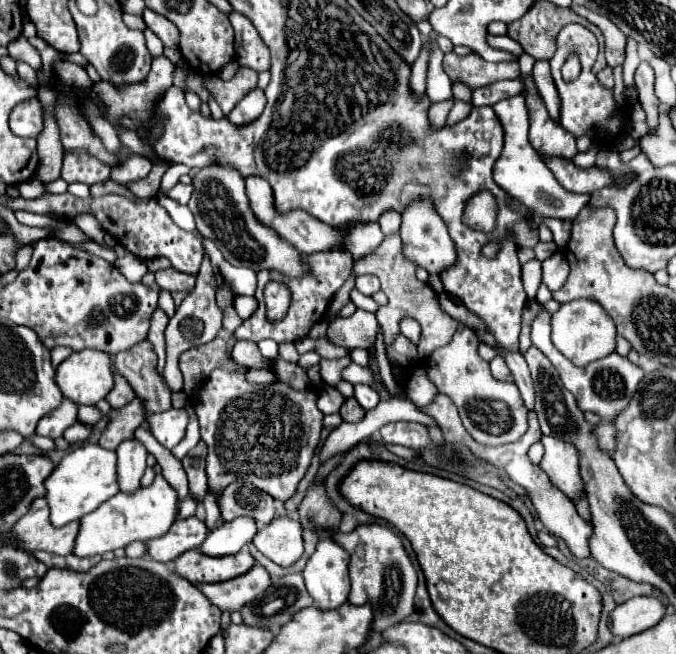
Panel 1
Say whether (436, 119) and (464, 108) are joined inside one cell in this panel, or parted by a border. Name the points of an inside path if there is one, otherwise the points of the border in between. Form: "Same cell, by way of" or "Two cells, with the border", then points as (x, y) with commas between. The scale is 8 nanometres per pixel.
Two cells, with the border (446, 126), (446, 119), (448, 119), (448, 113), (450, 113), (450, 109), (454, 107), (454, 103), (456, 101)

